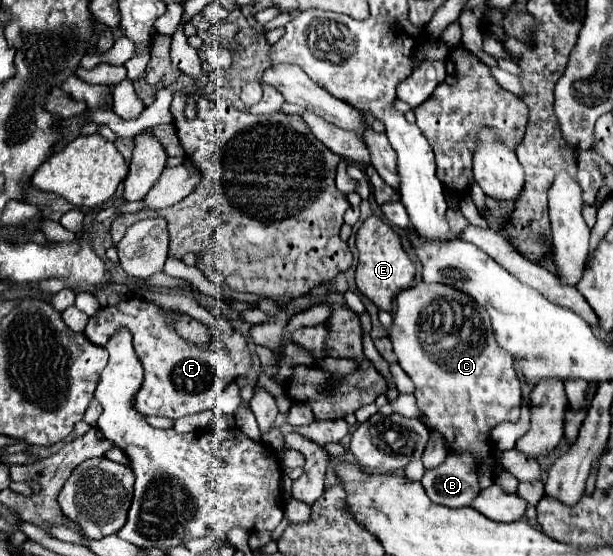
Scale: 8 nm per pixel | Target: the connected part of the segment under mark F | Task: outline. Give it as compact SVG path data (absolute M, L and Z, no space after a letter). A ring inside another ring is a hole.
M125 298L115 306L99 308L93 316L89 316L89 322L83 332L91 342L105 346L107 338L121 326L133 332L133 346L143 364L145 378L139 394L135 396L135 408L145 416L157 414L177 420L181 416L213 408L217 396L225 390L225 386L239 378L249 364L249 350L241 332L235 330L231 336L223 336L221 332L217 332L213 340L213 344L217 344L215 348L191 346L189 342L183 342L179 334L175 334L171 322L165 318L157 304L139 298ZM219 380L225 384L221 384Z

